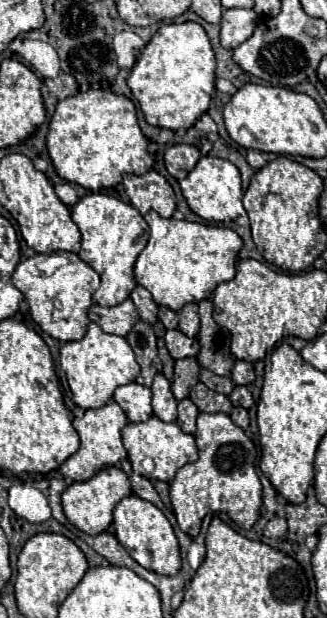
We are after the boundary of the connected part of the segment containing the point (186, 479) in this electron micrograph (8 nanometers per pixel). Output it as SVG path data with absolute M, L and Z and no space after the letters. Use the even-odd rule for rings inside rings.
M199 413L197 417L197 433L195 433L197 449L199 449L199 459L195 463L183 465L177 475L171 481L171 505L177 517L177 523L181 531L185 531L191 537L199 535L201 519L213 511L213 513L227 513L239 527L251 529L253 523L259 517L261 509L261 481L255 471L255 459L257 459L257 449L253 441L245 435L241 427L237 427L229 415L225 413Z

